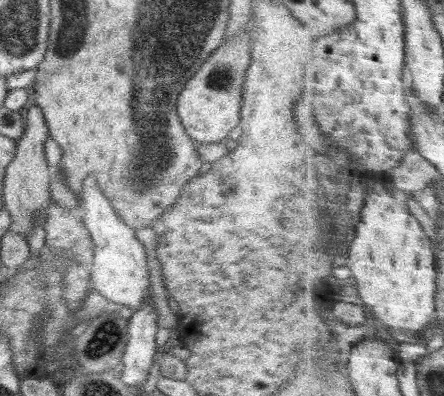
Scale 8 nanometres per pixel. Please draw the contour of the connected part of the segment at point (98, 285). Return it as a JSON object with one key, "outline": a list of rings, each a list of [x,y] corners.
{"outline":[[[87,177],[83,181],[81,200],[75,207],[75,212],[89,231],[94,244],[90,288],[107,301],[123,305],[133,312],[138,311],[145,301],[151,299],[149,271],[143,243],[135,237],[134,230],[117,216],[116,210],[111,208],[109,200],[101,192],[93,177]]]}

